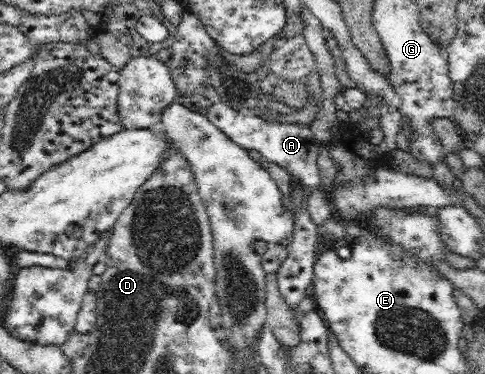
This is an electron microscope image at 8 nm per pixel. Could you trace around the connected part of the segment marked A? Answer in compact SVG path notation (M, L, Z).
M223 102L213 104L204 111L209 121L216 125L227 137L247 150L256 149L267 163L273 162L289 171L291 177L303 182L307 188L314 190L321 187L322 179L317 166L320 142L314 139L309 125L298 123L269 123L262 116L252 112L241 112L225 105Z

